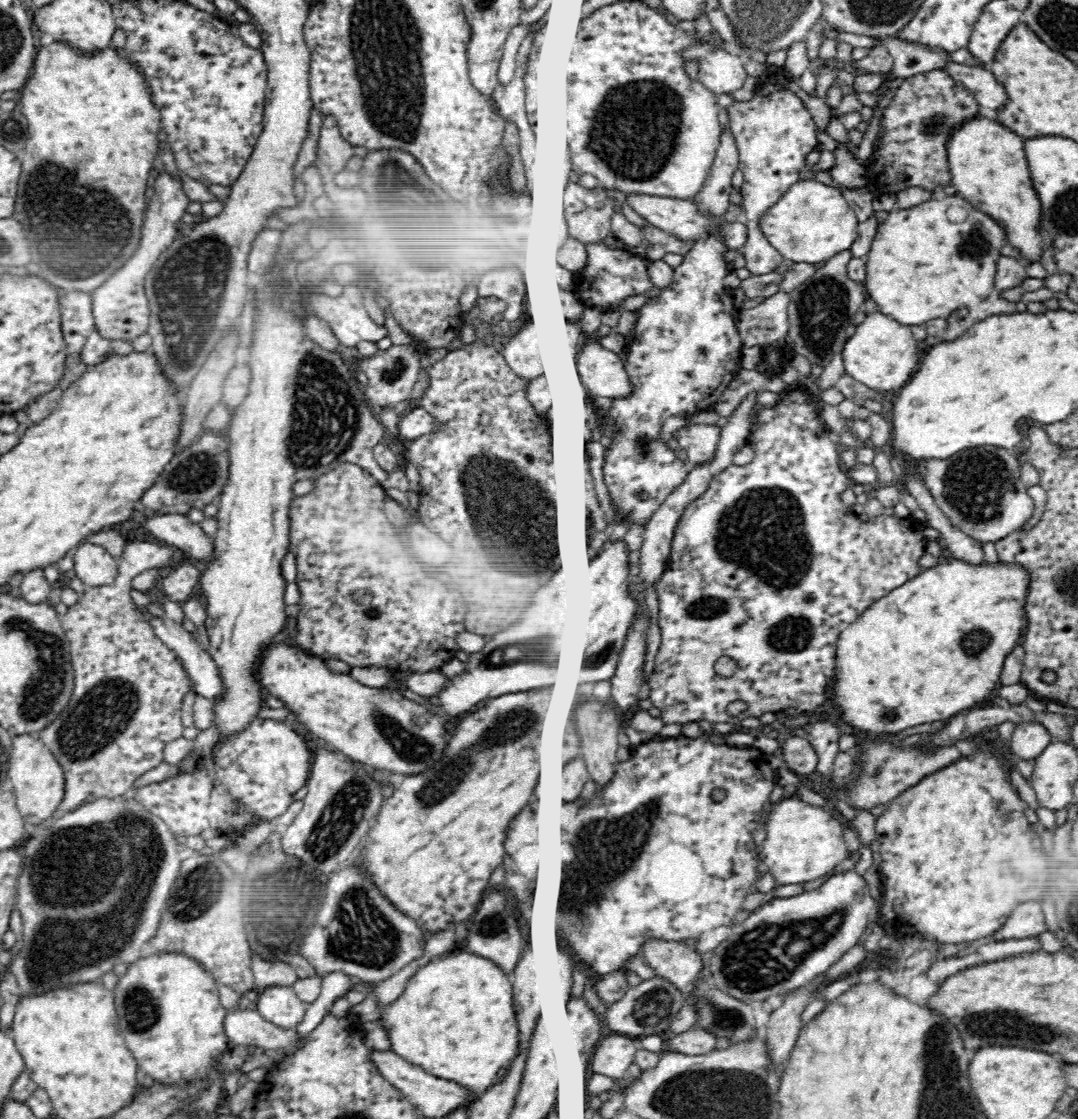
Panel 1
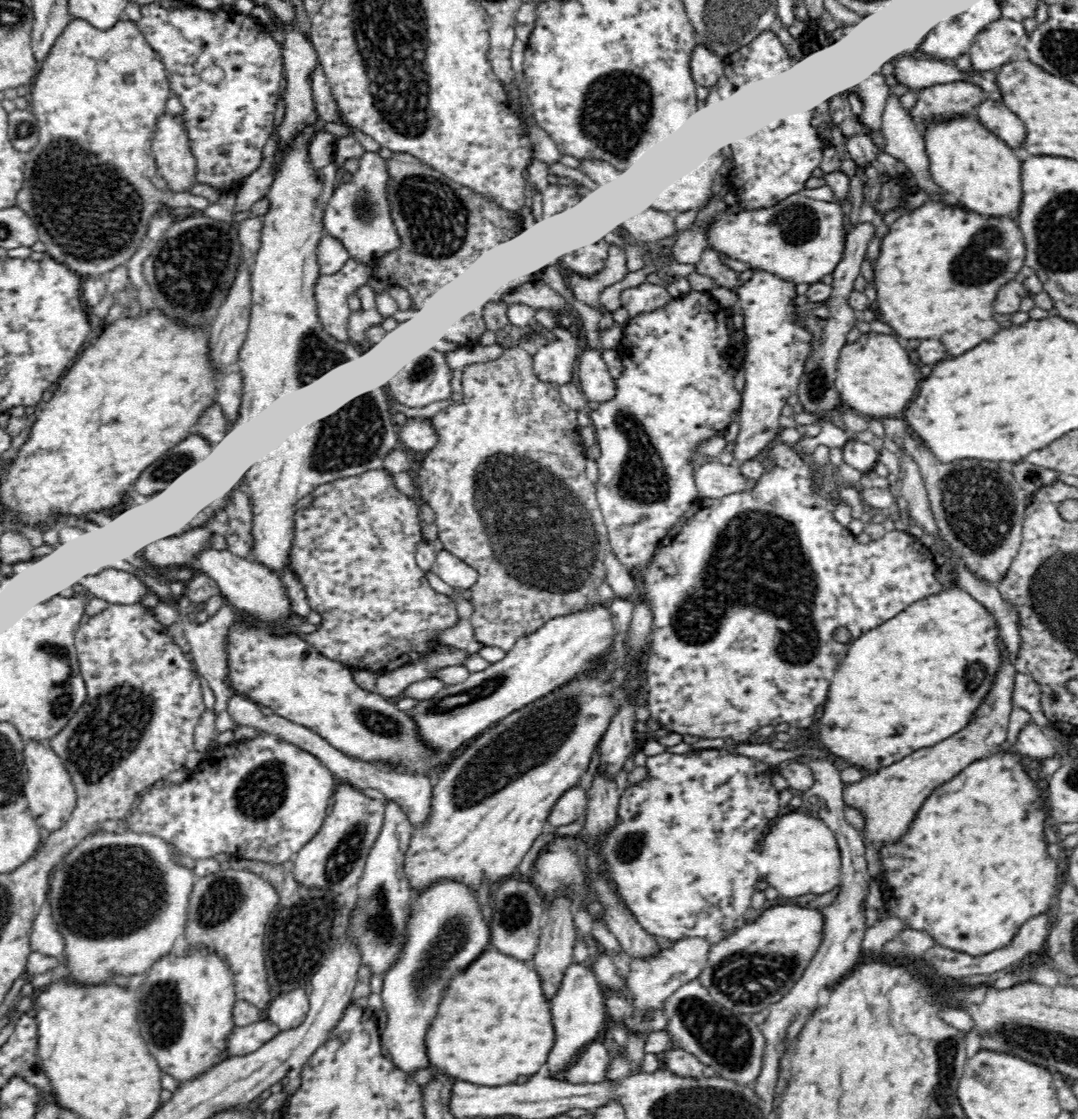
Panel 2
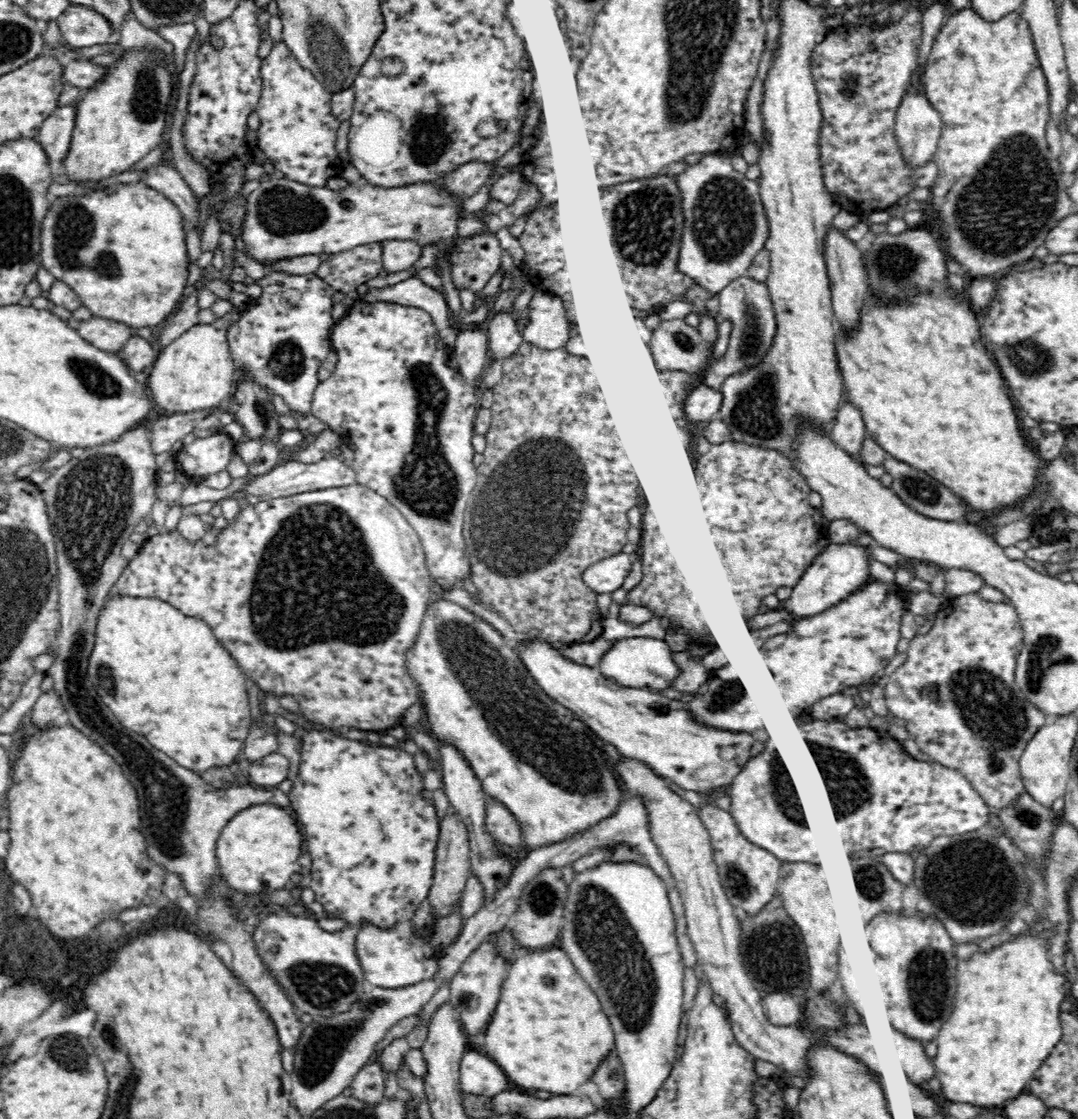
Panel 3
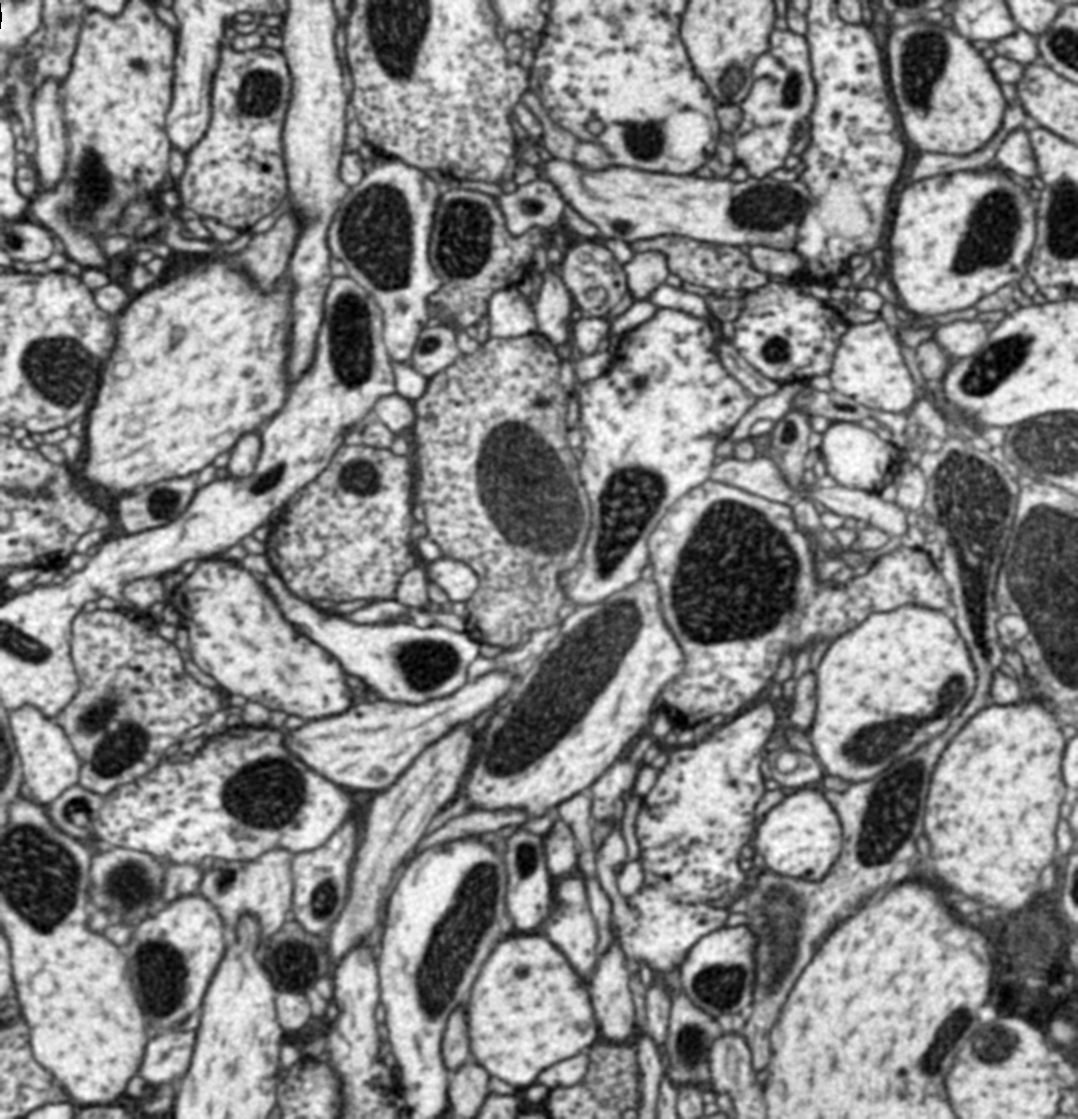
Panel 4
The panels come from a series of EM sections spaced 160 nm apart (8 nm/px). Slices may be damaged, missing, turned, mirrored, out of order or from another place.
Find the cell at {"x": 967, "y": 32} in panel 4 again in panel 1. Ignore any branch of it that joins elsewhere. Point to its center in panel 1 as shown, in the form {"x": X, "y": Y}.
{"x": 1001, "y": 16}

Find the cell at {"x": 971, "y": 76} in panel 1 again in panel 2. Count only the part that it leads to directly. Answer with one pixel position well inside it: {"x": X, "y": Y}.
{"x": 1007, "y": 126}

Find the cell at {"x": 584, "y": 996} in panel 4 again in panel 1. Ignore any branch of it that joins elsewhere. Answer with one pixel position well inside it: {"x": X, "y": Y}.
{"x": 458, "y": 1020}

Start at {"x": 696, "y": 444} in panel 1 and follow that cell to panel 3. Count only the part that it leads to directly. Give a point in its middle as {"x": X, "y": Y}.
{"x": 293, "y": 478}

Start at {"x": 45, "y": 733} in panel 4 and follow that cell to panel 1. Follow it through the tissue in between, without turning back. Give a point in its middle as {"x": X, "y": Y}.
{"x": 39, "y": 782}

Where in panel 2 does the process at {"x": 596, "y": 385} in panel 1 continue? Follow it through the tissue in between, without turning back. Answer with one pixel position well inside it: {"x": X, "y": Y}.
{"x": 598, "y": 387}

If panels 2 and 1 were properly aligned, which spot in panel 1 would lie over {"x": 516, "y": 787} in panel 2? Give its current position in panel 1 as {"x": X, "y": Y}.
{"x": 500, "y": 778}

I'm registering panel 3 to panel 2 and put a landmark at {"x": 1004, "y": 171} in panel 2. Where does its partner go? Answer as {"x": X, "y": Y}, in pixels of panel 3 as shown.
{"x": 72, "y": 157}

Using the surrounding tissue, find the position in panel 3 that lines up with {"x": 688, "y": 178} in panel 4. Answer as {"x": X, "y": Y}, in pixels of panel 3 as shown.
{"x": 375, "y": 183}

